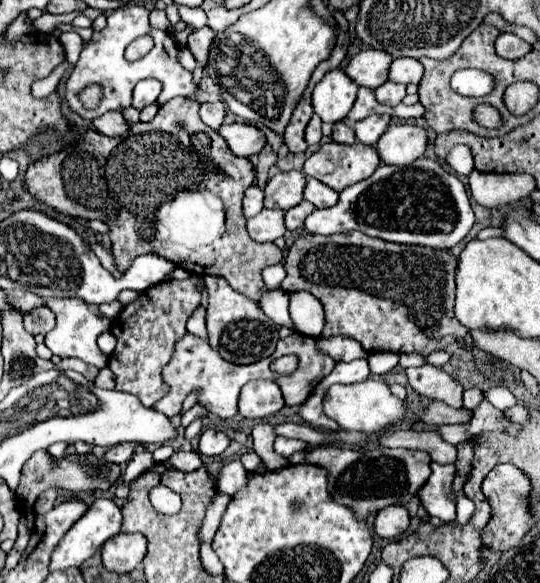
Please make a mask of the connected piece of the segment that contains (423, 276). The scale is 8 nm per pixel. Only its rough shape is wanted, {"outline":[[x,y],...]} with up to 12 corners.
{"outline":[[304,234],[282,292],[322,336],[428,356],[468,330],[450,250]]}

